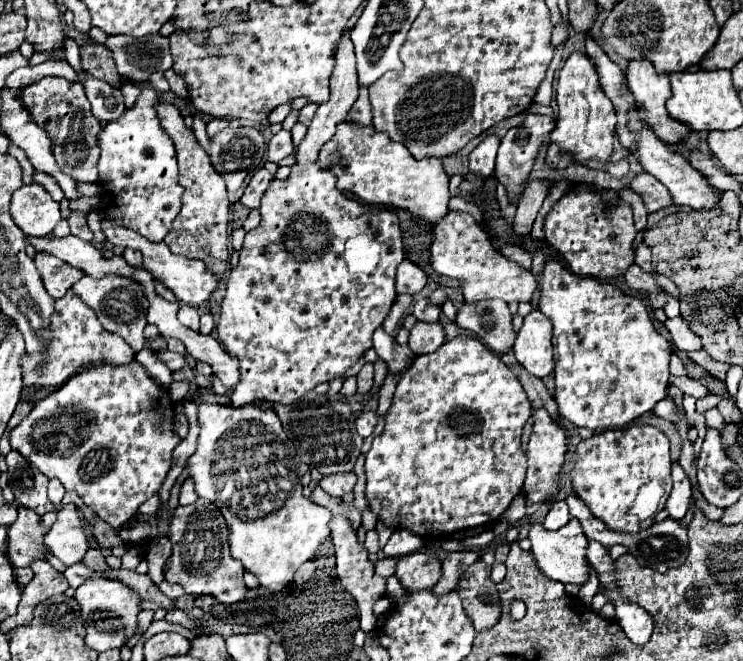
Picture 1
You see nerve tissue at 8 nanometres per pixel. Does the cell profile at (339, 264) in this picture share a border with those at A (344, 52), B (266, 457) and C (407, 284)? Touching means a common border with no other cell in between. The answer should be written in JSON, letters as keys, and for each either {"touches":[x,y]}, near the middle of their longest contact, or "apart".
{"A":{"touches":[307,163]},"B":{"touches":[243,405]},"C":{"touches":[395,276]}}

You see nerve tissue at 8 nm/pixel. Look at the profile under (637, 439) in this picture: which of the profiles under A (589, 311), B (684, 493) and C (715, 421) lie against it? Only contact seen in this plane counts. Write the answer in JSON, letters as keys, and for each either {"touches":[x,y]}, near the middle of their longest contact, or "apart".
{"A":{"touches":[615,428]},"B":{"touches":[671,487]},"C":"apart"}

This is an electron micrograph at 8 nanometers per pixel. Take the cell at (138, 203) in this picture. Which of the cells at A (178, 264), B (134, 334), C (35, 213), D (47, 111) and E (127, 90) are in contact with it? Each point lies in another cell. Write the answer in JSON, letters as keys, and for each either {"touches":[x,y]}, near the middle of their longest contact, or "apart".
{"A":{"touches":[131,230]},"B":"apart","C":"apart","D":{"touches":[98,156]},"E":{"touches":[135,99]}}

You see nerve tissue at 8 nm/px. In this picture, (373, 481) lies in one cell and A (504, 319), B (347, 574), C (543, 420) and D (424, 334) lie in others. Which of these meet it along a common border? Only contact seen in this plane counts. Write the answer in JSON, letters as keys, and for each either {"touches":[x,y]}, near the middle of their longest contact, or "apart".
{"A":{"touches":[487,346]},"B":"apart","C":{"touches":[525,477]},"D":{"touches":[433,351]}}

